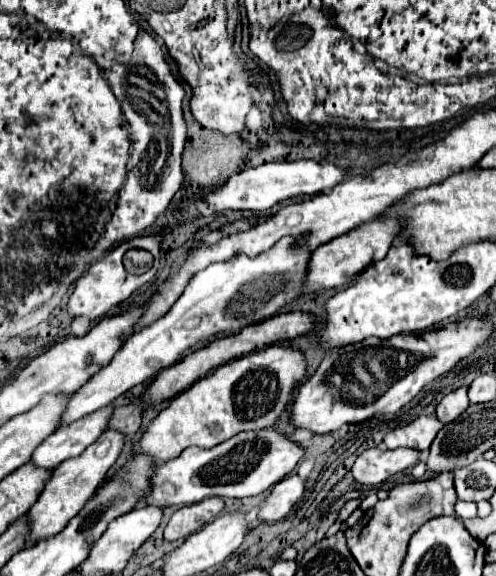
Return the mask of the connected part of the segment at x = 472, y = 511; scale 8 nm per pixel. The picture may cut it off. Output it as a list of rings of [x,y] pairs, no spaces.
[[[458,500],[456,502],[456,512],[462,518],[474,518],[476,516],[476,504],[474,502],[462,502],[462,500]]]

